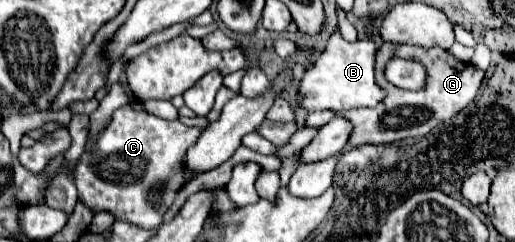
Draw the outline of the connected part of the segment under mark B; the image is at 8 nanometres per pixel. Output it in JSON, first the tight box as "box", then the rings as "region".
{"box":[299,33,387,111],"region":[[[339,33],[331,35],[323,55],[303,75],[303,81],[299,87],[303,107],[307,111],[313,111],[313,109],[349,111],[357,107],[375,107],[377,103],[381,103],[387,93],[383,87],[375,83],[375,53],[377,53],[377,47],[371,39],[349,43]]]}

